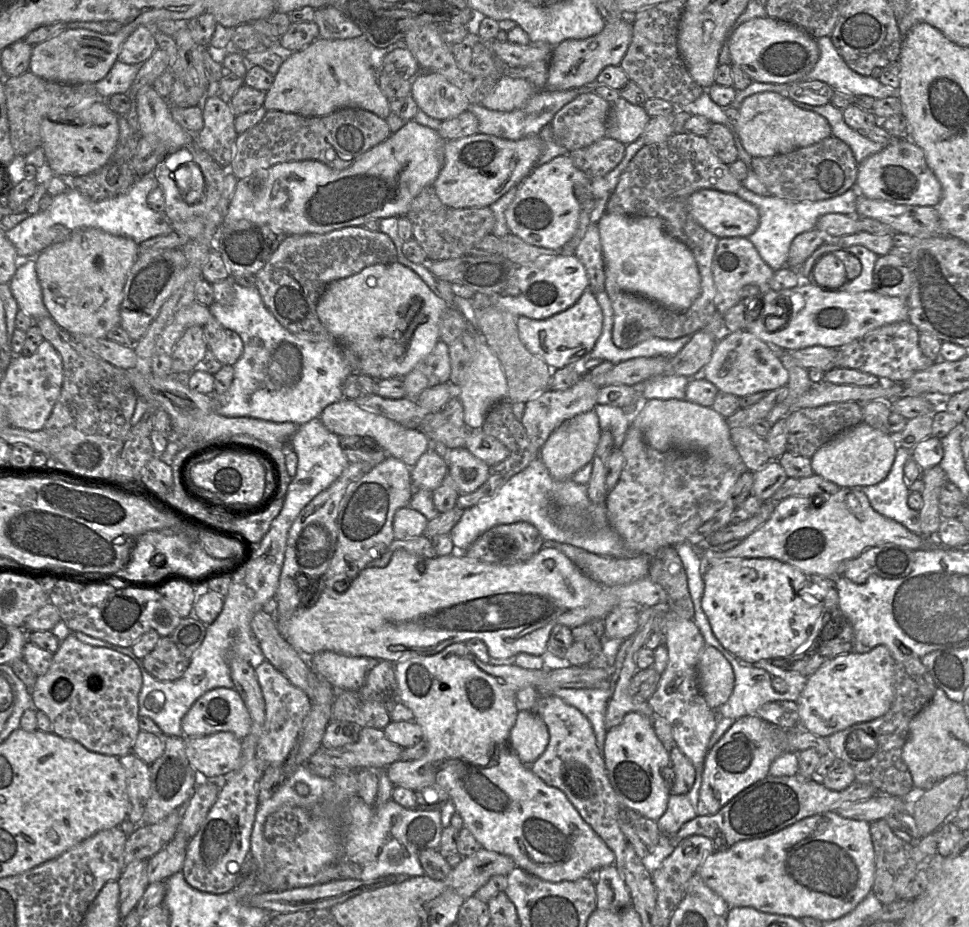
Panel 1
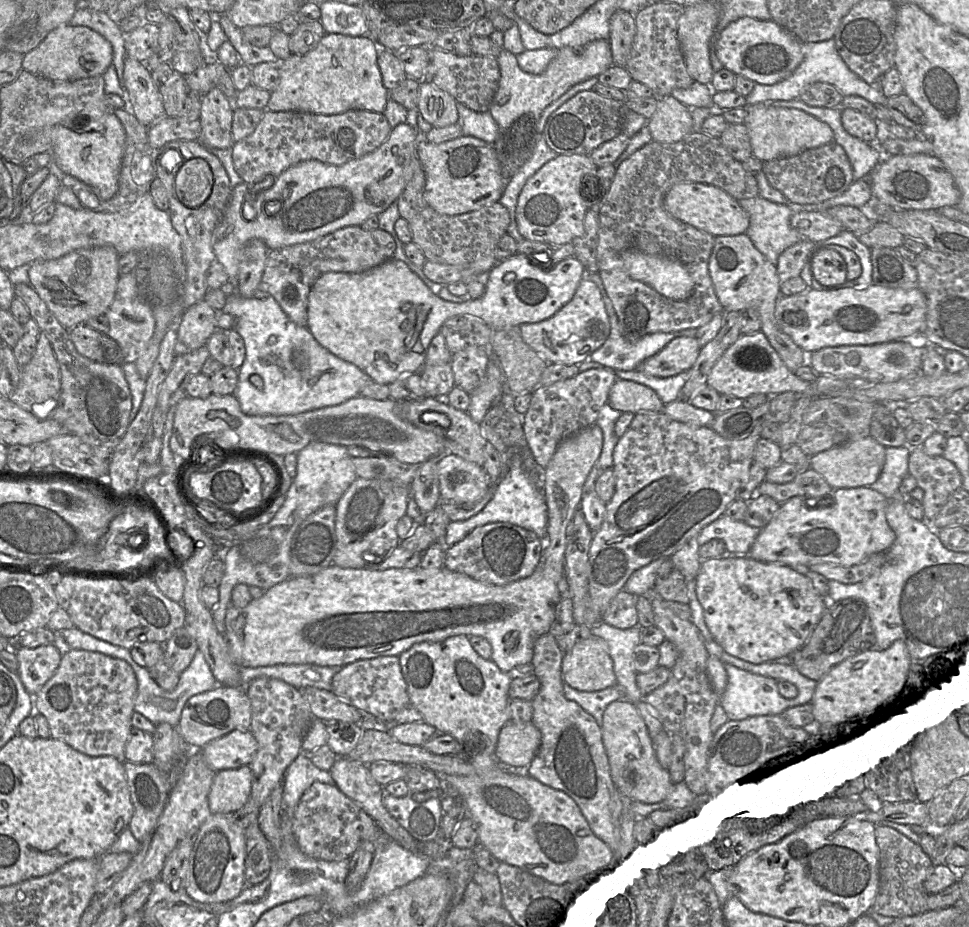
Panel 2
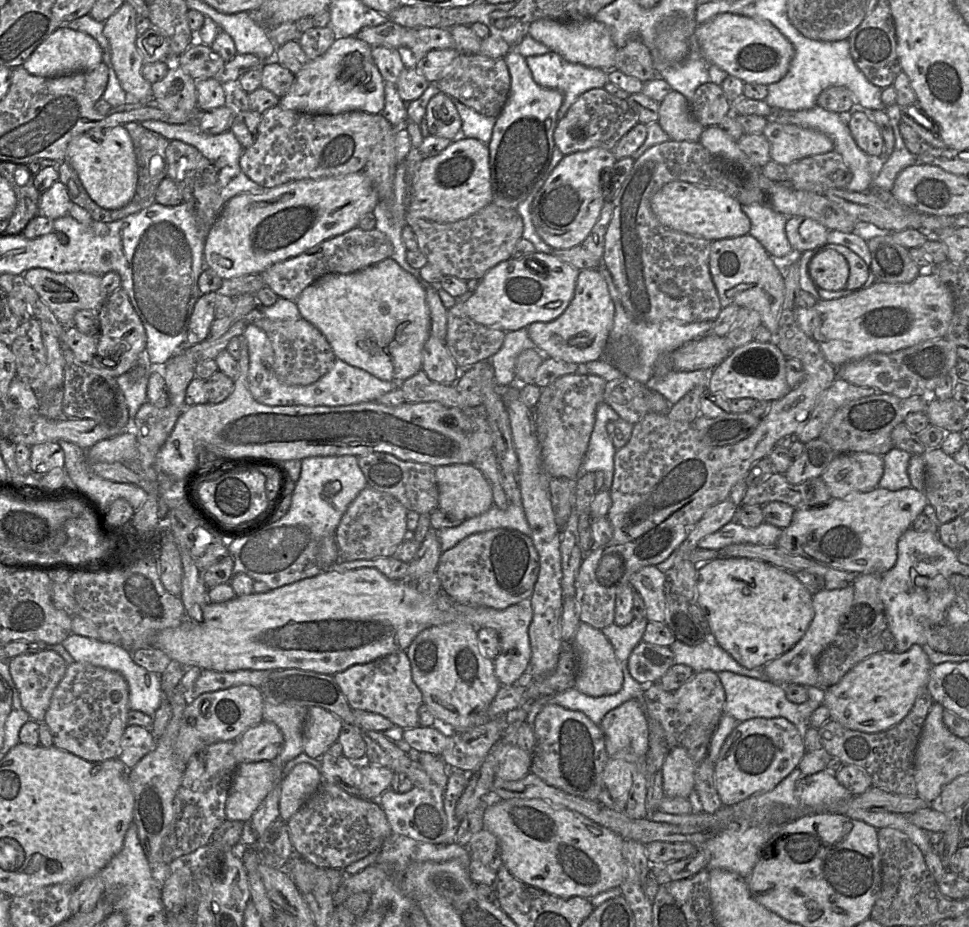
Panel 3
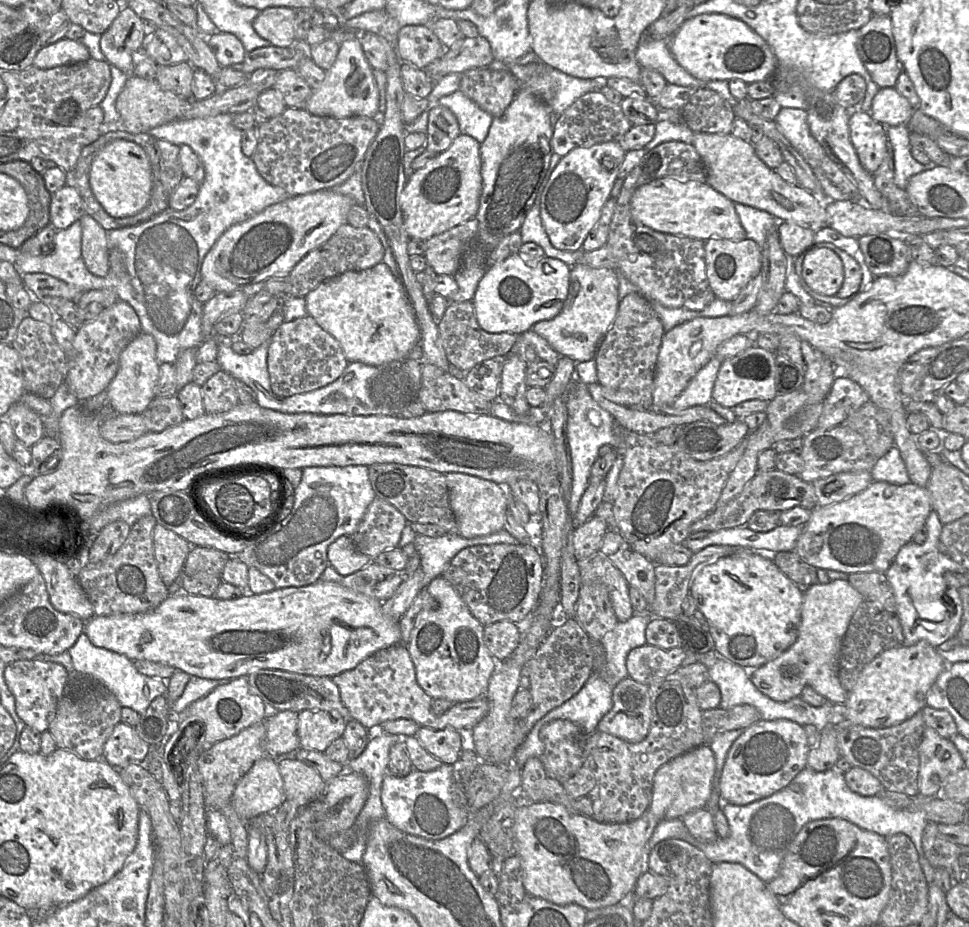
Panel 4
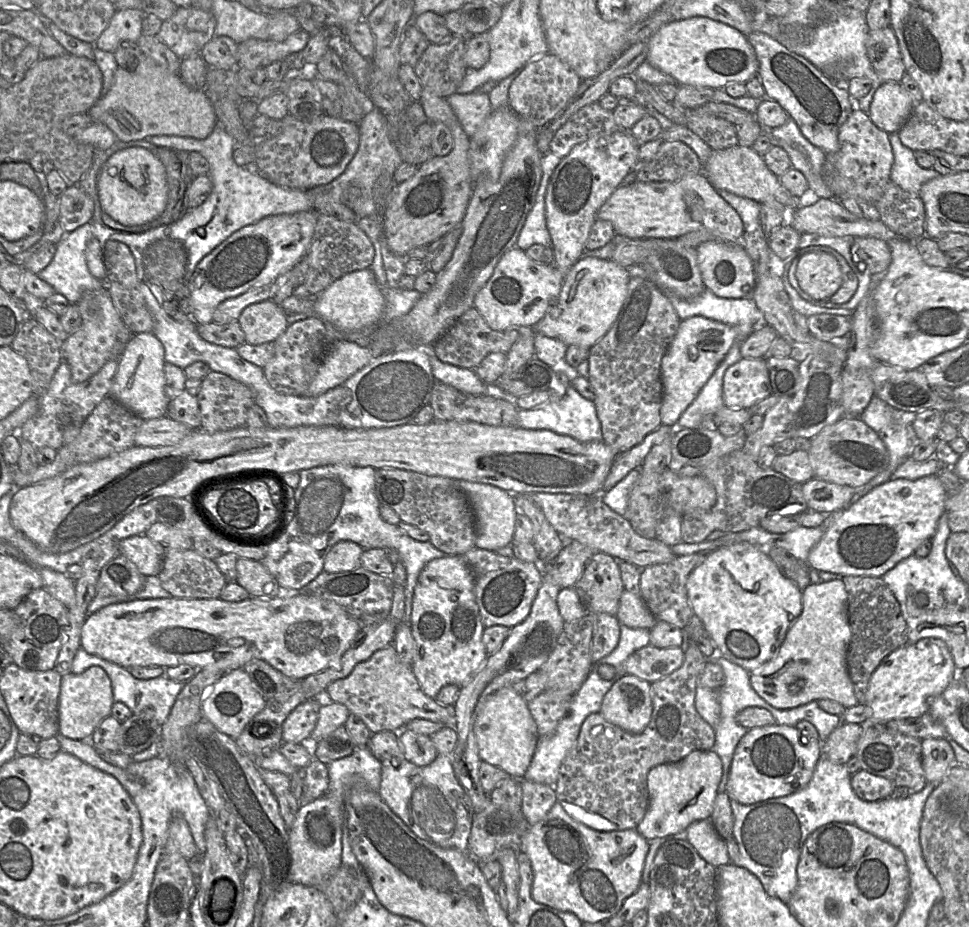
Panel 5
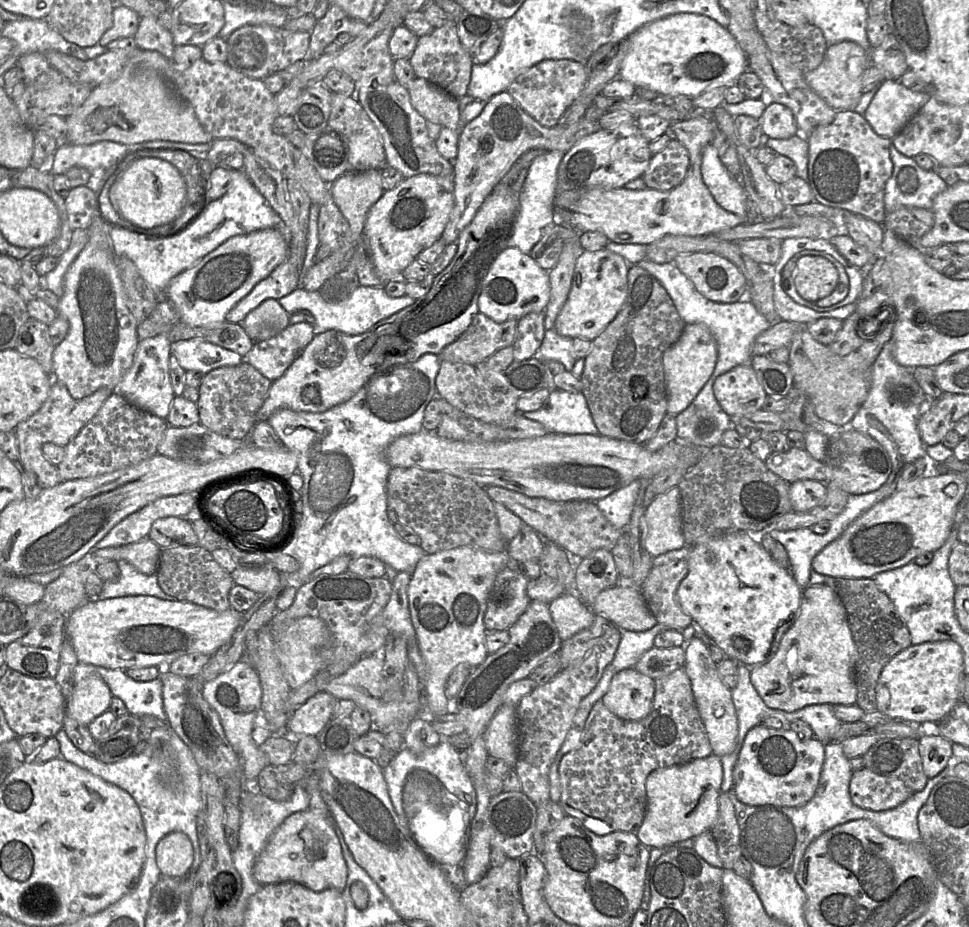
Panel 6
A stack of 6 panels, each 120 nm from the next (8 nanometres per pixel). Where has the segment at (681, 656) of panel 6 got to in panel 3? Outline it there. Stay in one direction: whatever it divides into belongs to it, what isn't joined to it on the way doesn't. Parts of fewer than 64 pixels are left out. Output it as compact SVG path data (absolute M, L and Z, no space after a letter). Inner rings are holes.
M641 641L629 657L628 669L634 680L649 685L657 683L674 664L669 647Z

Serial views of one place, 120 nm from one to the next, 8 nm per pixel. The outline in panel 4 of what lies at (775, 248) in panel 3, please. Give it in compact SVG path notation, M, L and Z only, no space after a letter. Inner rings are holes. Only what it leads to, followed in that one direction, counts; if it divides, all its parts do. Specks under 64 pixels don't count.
M734 203L734 207L746 232L746 238L754 240L762 248L768 234L778 227L778 220L767 211L745 204Z

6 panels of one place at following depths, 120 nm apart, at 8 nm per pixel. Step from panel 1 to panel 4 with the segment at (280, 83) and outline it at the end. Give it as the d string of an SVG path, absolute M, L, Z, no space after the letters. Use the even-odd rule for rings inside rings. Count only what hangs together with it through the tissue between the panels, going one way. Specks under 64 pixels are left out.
M358 38L345 40L340 44L336 60L332 67L325 71L325 78L321 85L312 89L305 110L317 116L328 116L334 118L369 117L375 118L379 108L379 91L373 75L373 68L368 63L361 43Z

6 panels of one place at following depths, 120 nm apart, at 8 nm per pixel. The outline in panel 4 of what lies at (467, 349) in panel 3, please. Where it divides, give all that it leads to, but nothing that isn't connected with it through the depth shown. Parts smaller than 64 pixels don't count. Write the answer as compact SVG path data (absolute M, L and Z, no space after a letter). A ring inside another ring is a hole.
M473 301L450 303L439 330L449 363L464 372L485 360L507 356L517 341L517 335L513 333L489 333L483 330L477 321Z

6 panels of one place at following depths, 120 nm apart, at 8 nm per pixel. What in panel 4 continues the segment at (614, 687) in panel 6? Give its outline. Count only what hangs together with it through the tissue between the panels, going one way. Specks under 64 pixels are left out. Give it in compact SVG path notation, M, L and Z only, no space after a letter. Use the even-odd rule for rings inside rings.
M627 677L616 685L612 699L613 706L601 719L597 730L627 742L641 742L651 724L649 686Z

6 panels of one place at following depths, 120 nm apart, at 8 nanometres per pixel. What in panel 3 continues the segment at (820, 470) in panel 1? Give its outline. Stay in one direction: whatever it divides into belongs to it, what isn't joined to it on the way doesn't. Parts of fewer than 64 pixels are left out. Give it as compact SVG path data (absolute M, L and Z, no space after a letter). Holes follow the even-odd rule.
M856 452L838 454L821 475L832 499L879 487L883 456Z

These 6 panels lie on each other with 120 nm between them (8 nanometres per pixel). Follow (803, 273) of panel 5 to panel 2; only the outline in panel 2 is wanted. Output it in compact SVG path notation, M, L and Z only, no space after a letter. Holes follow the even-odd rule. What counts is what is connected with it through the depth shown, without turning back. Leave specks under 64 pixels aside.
M818 247L812 252L817 252L812 257L811 270L819 284L836 287L847 281L846 263L838 252L824 247Z

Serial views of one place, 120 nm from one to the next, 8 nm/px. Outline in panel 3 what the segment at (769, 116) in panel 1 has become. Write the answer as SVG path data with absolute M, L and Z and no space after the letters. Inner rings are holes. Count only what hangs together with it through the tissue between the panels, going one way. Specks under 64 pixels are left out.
M767 122L763 135L770 144L771 160L783 166L834 150L833 142L824 133L794 124Z

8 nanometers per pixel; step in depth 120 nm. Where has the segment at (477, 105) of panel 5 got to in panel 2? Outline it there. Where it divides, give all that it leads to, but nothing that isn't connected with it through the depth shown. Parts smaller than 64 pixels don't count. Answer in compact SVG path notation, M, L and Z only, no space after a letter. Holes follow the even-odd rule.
M459 102L456 107L463 136L472 136L492 145L498 135L498 125L491 113L475 112Z

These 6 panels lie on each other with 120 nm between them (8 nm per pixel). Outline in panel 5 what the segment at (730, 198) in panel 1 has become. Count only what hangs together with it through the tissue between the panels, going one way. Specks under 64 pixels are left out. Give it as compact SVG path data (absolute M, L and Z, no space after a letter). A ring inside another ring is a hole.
M703 173L690 174L674 182L635 182L620 186L598 210L597 219L611 222L616 234L629 239L678 238L689 232L706 230L721 241L739 243L744 234L739 214L719 195Z

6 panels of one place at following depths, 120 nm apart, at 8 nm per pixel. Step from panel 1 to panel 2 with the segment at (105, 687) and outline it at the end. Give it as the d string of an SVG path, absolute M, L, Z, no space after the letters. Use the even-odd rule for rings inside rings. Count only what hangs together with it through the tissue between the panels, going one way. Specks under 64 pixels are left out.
M71 649L61 658L60 665L55 674L43 685L40 691L34 696L34 713L42 714L48 721L50 735L54 739L61 740L73 749L88 756L113 756L116 759L124 760L125 747L132 729L131 718L134 711L134 701L137 695L138 683L133 668L124 660L107 656L105 654L87 650Z

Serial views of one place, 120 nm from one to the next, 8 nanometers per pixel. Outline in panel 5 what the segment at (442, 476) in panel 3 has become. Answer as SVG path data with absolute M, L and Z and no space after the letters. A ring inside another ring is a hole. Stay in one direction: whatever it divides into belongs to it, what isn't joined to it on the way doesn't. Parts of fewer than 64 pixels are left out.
M458 480L458 484L467 496L475 515L475 546L480 549L496 552L498 549L512 544L517 515L514 495L490 484L468 480Z

